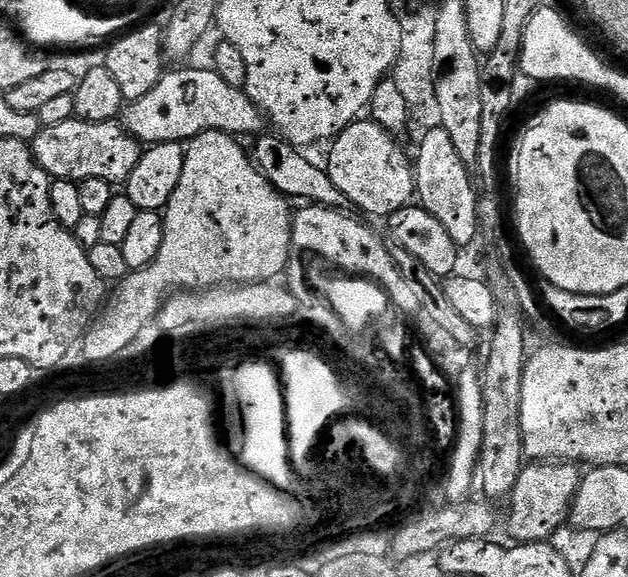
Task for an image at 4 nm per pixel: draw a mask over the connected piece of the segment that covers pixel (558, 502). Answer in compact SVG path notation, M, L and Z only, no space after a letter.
M534 462L523 467L514 492L508 497L510 508L506 524L512 540L523 544L549 541L550 535L562 523L567 523L570 506L582 479L579 469L565 462Z

